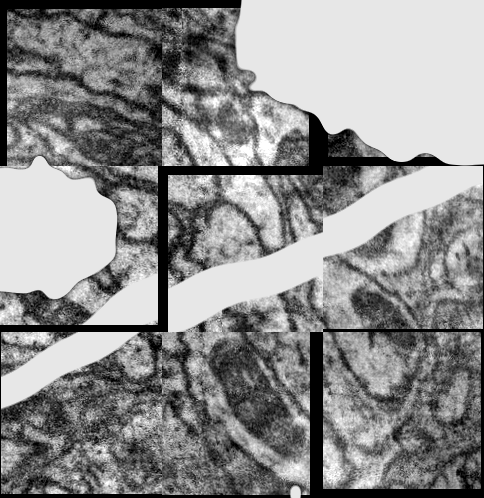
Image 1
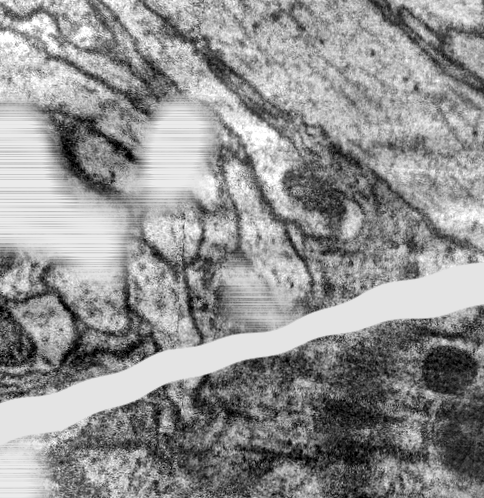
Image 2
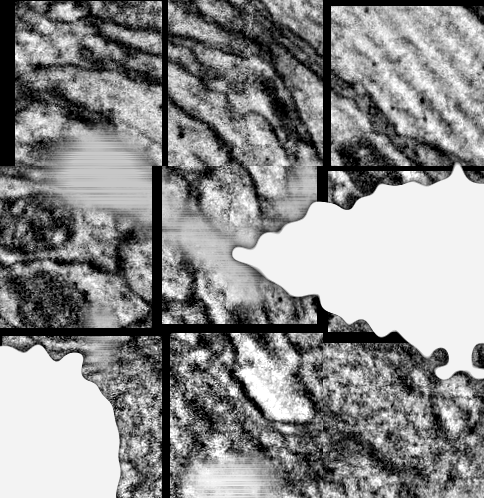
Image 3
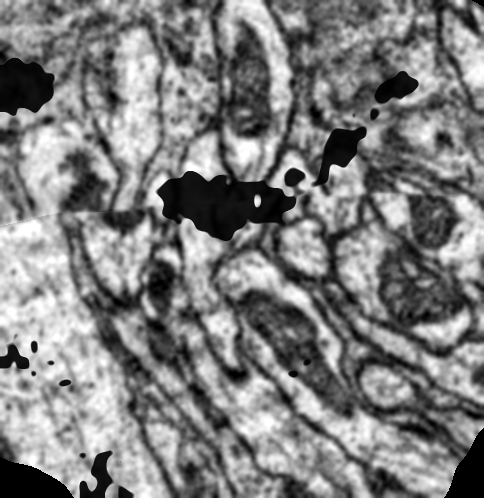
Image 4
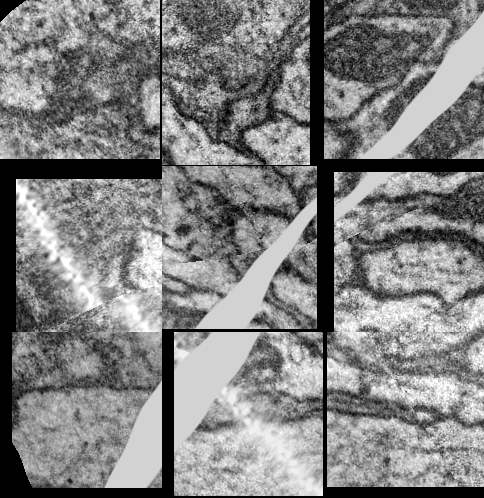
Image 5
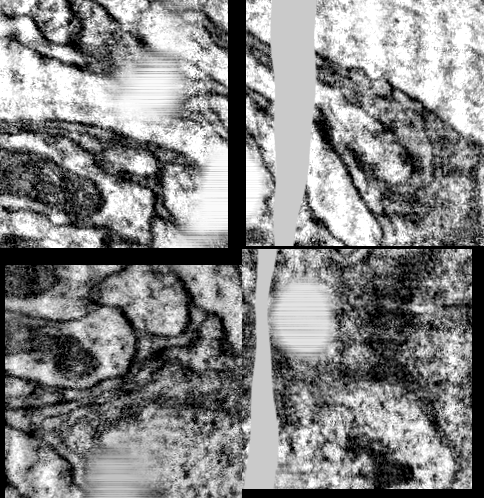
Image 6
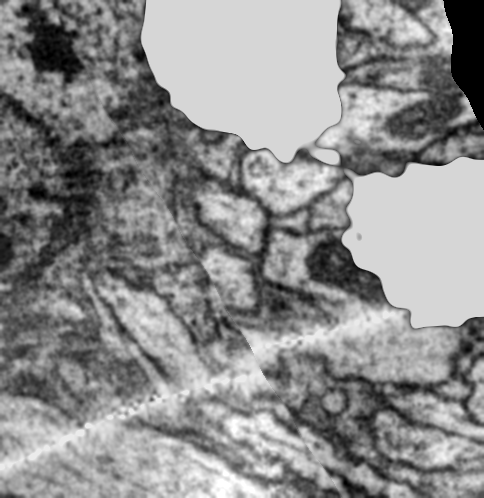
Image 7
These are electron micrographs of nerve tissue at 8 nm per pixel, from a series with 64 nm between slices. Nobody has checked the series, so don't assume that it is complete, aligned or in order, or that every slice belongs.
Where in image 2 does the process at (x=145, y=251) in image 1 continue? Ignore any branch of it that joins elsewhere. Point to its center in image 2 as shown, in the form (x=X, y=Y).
(x=93, y=286)

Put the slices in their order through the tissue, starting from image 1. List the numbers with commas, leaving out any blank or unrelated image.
1, 4, 3, 5, 2, 6, 7

